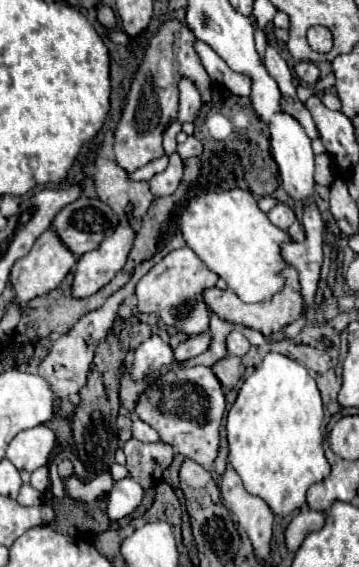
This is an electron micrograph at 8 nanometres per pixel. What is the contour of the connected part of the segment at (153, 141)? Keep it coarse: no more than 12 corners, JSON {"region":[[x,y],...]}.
{"region":[[167,19],[149,39],[115,129],[127,171],[163,155],[179,81],[211,79],[195,33]]}

